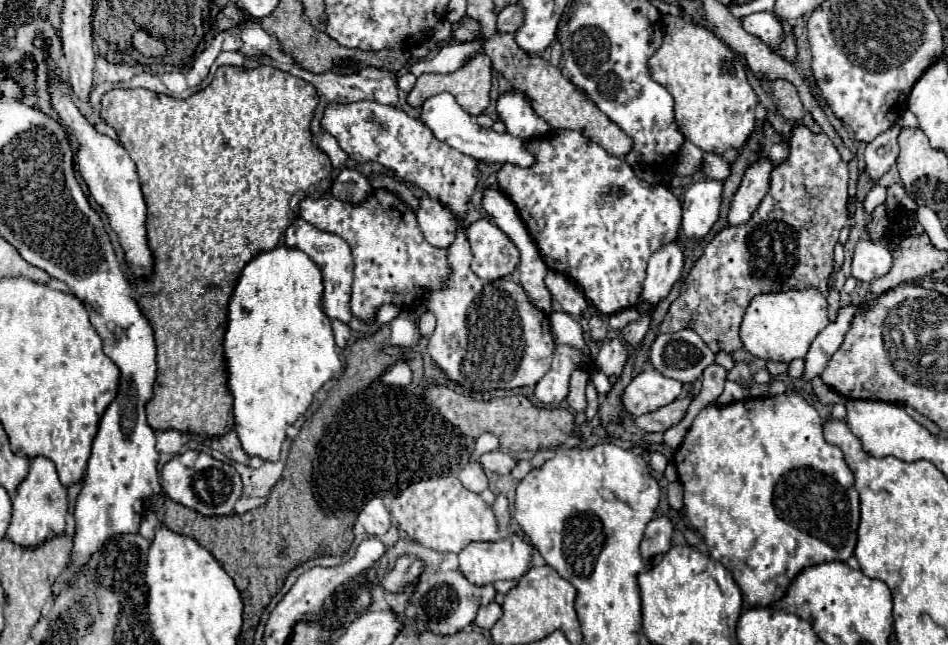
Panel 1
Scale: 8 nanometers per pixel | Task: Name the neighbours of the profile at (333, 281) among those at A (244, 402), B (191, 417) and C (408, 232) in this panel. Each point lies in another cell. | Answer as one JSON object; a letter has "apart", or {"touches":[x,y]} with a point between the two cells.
{"A":{"touches":[320,275]},"B":{"touches":[286,228]},"C":{"touches":[350,251]}}

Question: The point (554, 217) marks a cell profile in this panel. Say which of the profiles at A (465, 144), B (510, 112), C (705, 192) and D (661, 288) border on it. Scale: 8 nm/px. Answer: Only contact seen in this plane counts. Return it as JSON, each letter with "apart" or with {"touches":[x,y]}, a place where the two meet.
{"A":{"touches":[521,165]},"B":{"touches":[540,136]},"C":{"touches":[681,216]},"D":{"touches":[647,263]}}

